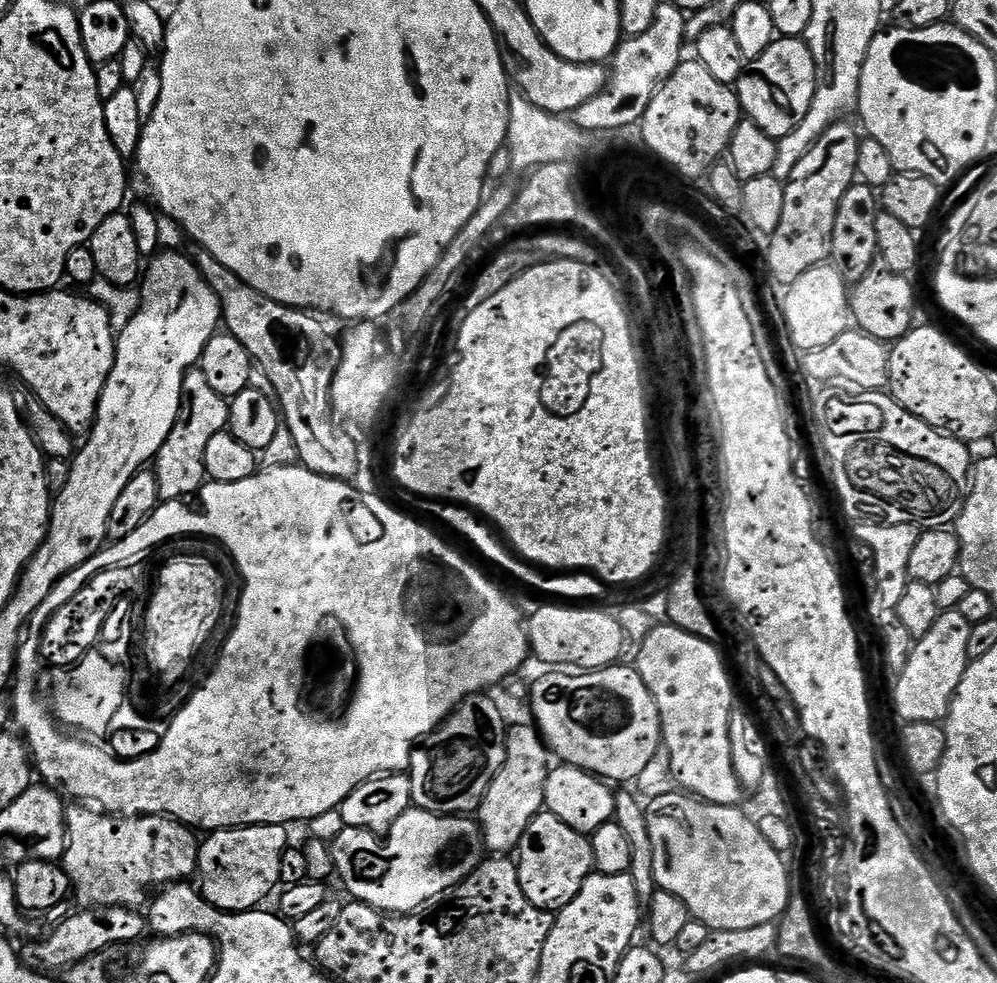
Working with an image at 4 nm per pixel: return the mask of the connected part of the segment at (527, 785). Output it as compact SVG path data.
M531 723L516 724L507 729L506 762L502 770L490 782L484 800L478 809L480 831L484 833L484 843L493 853L508 854L519 845L526 826L544 808L546 778L550 771L550 753L548 745L540 737L540 731Z

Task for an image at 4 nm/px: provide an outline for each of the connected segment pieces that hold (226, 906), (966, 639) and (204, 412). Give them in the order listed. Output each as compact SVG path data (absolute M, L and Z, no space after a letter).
M251 824L245 828L223 828L203 837L200 845L200 866L198 887L200 892L215 908L224 912L251 912L259 909L260 904L272 891L277 891L282 874L282 854L290 846L289 829L282 824Z
M958 610L941 611L938 622L930 626L930 634L919 637L915 641L914 647L908 653L908 661L904 668L899 669L896 680L896 689L892 692L892 704L896 707L896 712L901 716L904 724L913 724L914 722L930 722L931 724L940 724L948 719L948 711L952 705L954 694L962 682L969 666L968 651L970 650L970 630L972 624L962 618Z
M199 366L191 368L182 382L182 402L174 430L170 438L162 442L154 461L154 471L158 478L158 494L161 501L184 500L195 497L206 483L206 446L214 434L228 427L229 401L210 387L206 374Z

